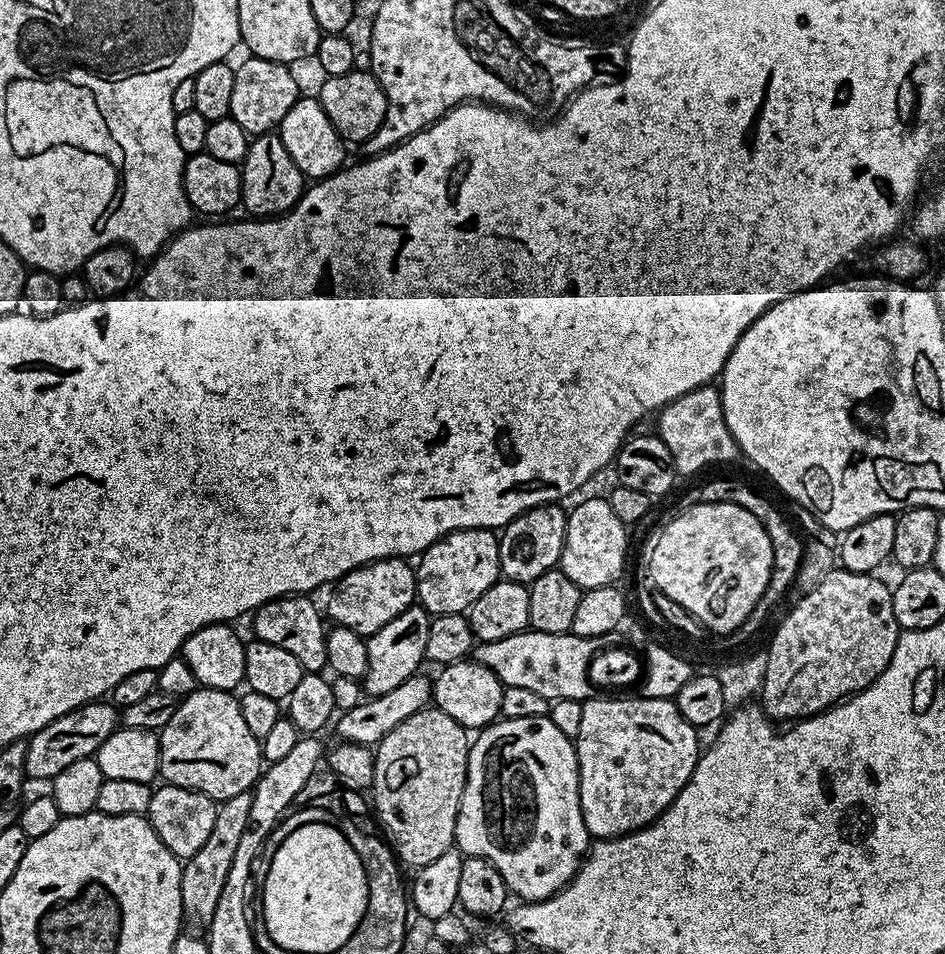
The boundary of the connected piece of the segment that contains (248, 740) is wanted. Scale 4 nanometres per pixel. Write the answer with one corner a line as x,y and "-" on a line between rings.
197,687
196,691
183,697
174,710
174,718
160,729
160,776
163,783
179,788
189,788
206,794
217,802
234,798
234,794
249,791
259,780
262,771
262,744
250,734
242,719
240,701
232,692
217,688

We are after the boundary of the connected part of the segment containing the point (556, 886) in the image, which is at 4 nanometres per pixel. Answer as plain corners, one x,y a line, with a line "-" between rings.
548,716
542,718
514,718
513,720
500,718
489,724
477,736
480,737
477,740
475,737
471,741
468,750
468,777
466,778
466,786
464,787
458,818
456,819
455,847
465,857
477,856
486,862
490,862
498,870
498,874
502,874
504,885
508,887
509,893
516,895
517,892
522,898
521,901
535,902
550,898
574,879
576,871
584,863
584,858
587,856
590,847
590,837
582,818
580,771
578,770
578,758
576,757
576,746
573,737
562,734
562,730
558,730
558,726
554,726
554,722

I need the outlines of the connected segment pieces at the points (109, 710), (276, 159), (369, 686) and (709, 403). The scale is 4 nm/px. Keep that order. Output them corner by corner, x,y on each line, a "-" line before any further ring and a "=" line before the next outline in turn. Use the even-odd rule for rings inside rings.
103,699
93,700
82,708
62,714
62,718
54,718
50,726
42,726
42,730
38,730
28,740
28,753
24,759
27,775
31,779
33,776
36,780
50,782
73,762
95,757
102,742
106,742
106,738
110,738
110,734
114,734
119,727
120,712
115,704
=
275,131
256,134
251,137
248,153
240,168
240,176
242,208
243,210
245,208
248,211
245,213
252,218
267,218
279,216
282,212
289,212
306,191
306,178
302,174
302,170
298,170
298,166
294,166
294,158
290,158
286,146
282,146
282,138
=
413,606
406,609
394,622
386,622
382,630
367,637
368,669
362,678
362,685
369,697
386,694
386,690
394,690
394,686
402,686
406,678
417,675
421,671
420,664
425,663
426,634
430,634
428,621
430,614
425,608
=
703,384
700,388
690,390
682,398
659,409
659,416
658,435
673,455
673,466
681,477
692,476
702,471
707,464
724,464
738,456
736,439
724,421
719,387

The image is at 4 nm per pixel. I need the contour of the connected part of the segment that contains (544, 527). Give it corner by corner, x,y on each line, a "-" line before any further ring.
559,503
531,508
502,529
499,537
500,575
503,579
517,580
527,586
559,565
568,525
568,512
560,508
563,507

